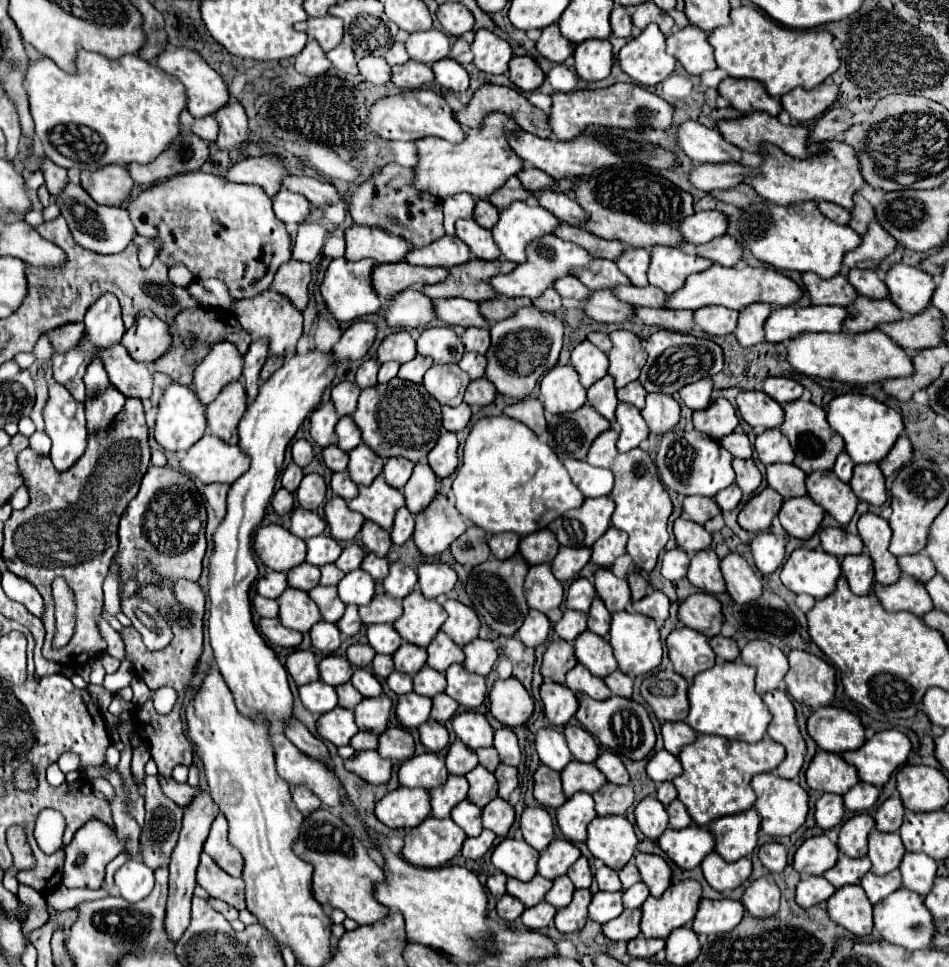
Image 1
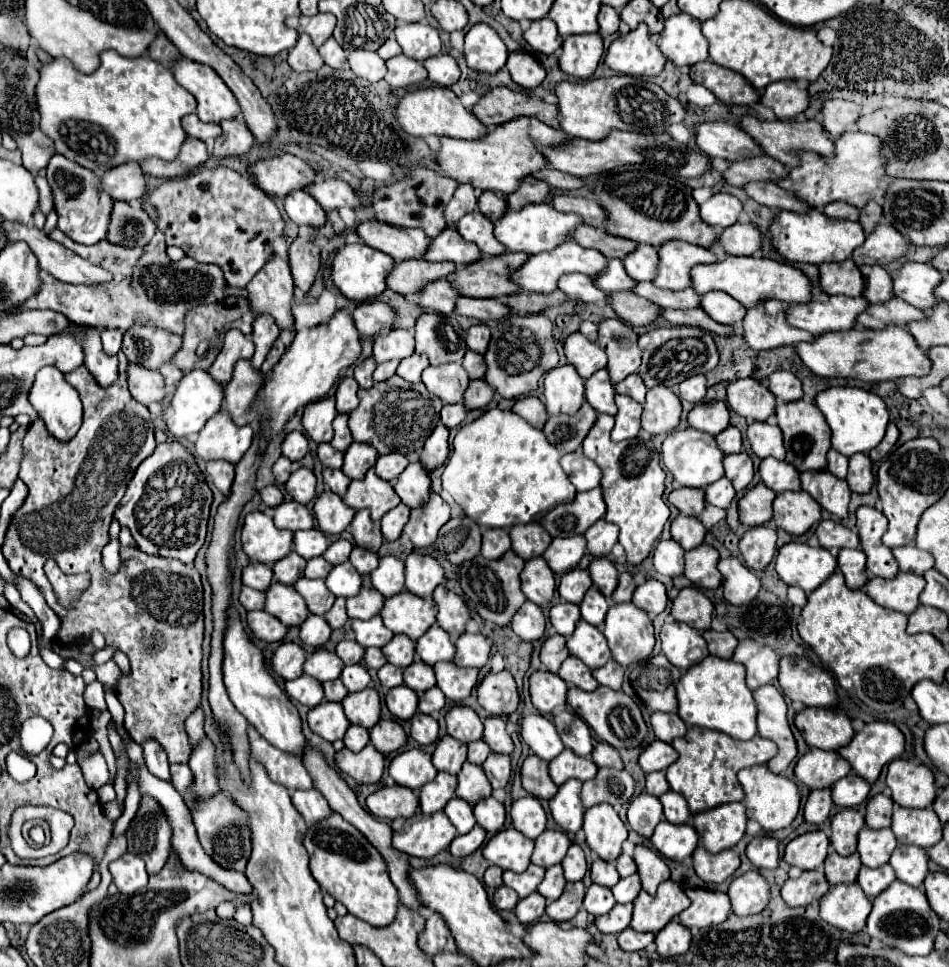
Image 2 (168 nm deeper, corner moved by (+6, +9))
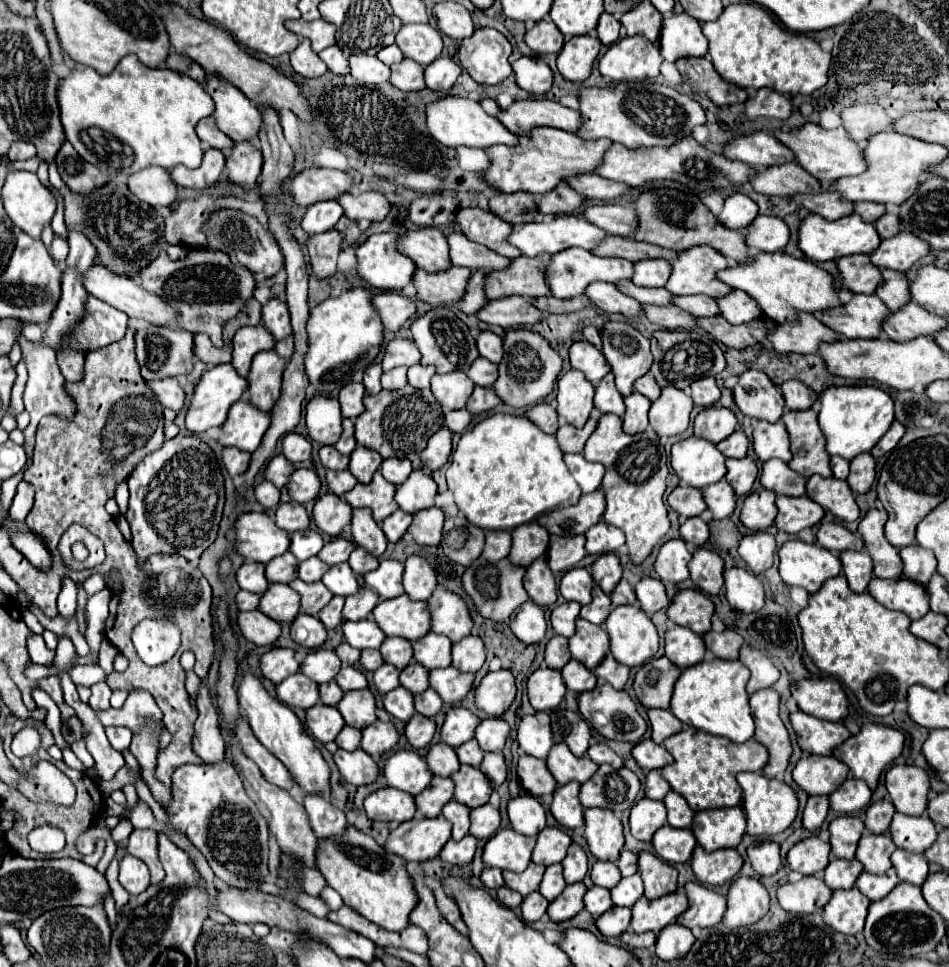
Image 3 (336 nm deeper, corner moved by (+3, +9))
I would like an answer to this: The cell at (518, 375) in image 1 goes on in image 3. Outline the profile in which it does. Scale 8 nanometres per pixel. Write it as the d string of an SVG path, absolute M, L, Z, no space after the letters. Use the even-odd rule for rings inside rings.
M512 329L504 337L504 357L498 363L498 379L494 391L498 397L512 407L532 407L552 393L558 373L562 371L562 357L550 347L550 343L536 331Z

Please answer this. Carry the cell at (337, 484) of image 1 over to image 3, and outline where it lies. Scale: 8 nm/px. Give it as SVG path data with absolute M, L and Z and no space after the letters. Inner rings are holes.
M328 471L326 481L328 481L330 491L336 493L338 497L342 497L344 493L348 493L358 483L356 477L350 471Z

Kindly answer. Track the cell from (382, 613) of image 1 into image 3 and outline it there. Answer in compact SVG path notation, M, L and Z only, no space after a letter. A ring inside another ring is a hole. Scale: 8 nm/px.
M362 587L356 595L346 597L346 605L342 609L342 615L348 621L366 619L372 613L372 609L378 605L378 601L380 601L380 597L372 589Z

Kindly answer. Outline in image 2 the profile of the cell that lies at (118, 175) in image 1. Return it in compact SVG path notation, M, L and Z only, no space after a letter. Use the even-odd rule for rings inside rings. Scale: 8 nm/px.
M139 163L119 165L103 175L103 185L113 199L137 201L147 195L147 179Z

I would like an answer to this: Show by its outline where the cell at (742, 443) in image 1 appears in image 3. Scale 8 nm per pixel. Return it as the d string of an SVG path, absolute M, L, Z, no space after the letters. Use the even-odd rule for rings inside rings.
M734 431L730 437L726 437L724 441L720 441L716 447L718 451L722 451L724 457L734 457L734 459L742 459L748 453L748 439L742 431Z

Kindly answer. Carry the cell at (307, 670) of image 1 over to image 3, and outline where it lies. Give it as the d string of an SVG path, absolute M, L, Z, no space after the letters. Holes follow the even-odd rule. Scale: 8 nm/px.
M274 647L272 651L268 651L260 657L260 669L262 669L262 675L266 679L270 679L272 683L282 683L286 677L298 673L300 665L298 665L292 649Z

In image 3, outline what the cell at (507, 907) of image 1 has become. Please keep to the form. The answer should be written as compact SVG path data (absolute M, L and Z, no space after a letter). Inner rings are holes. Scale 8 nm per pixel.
M500 887L500 889L498 889L498 901L500 901L502 905L514 909L514 907L518 907L518 905L522 903L522 895L516 893L516 891L512 891L512 889L508 889L508 887Z

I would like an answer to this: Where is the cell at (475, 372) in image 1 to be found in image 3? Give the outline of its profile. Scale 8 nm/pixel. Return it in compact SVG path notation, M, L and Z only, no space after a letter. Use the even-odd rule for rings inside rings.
M478 357L474 365L468 369L468 377L482 387L492 387L498 377L498 367L492 361L486 361L484 357Z

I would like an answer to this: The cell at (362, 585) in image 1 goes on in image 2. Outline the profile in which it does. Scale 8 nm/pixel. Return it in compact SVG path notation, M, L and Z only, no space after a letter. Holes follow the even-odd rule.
M347 561L341 563L337 567L331 569L331 573L325 579L329 591L335 597L353 597L355 593L359 593L361 587L361 575L357 573L357 569Z

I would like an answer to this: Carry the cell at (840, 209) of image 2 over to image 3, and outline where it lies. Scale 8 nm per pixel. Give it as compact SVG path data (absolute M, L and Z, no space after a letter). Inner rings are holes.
M854 203L854 213L860 215L866 223L874 223L884 211L886 207L880 203Z

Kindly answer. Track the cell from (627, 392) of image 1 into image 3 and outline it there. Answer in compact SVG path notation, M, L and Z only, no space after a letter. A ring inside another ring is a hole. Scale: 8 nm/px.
M646 373L642 379L636 379L634 389L636 389L638 393L642 393L644 397L648 397L650 401L656 401L658 395L660 395L660 387L658 387L658 383L654 381L654 377L652 377L650 373Z

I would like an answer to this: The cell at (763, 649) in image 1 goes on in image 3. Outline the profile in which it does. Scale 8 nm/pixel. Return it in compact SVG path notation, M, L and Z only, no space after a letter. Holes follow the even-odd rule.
M742 645L740 649L740 661L752 671L752 677L748 681L746 691L752 695L758 689L764 687L772 687L772 683L780 677L776 665L772 663L772 659L768 655L764 655L762 651L750 647L750 645Z

